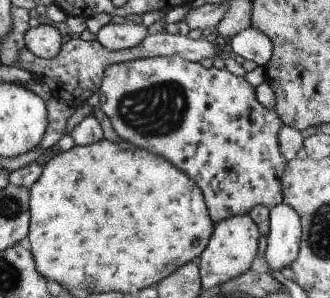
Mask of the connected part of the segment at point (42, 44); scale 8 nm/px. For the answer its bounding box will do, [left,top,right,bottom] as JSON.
[25,21,63,60]

